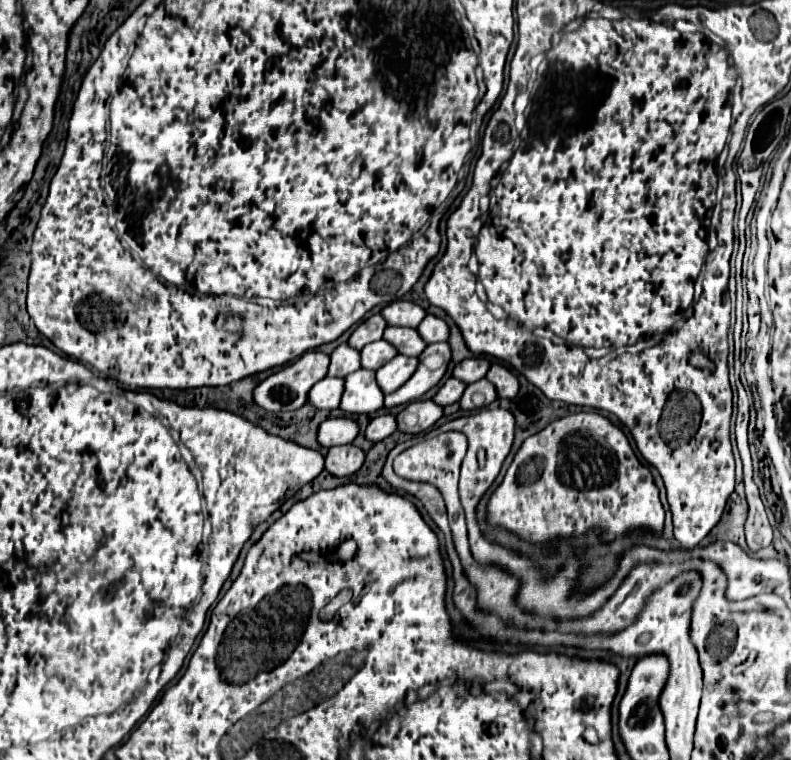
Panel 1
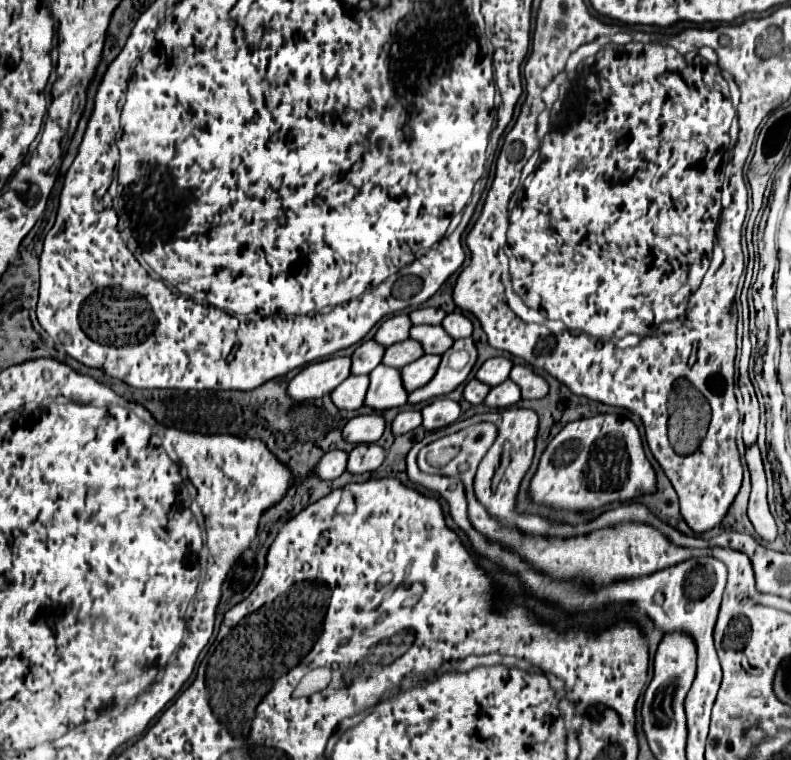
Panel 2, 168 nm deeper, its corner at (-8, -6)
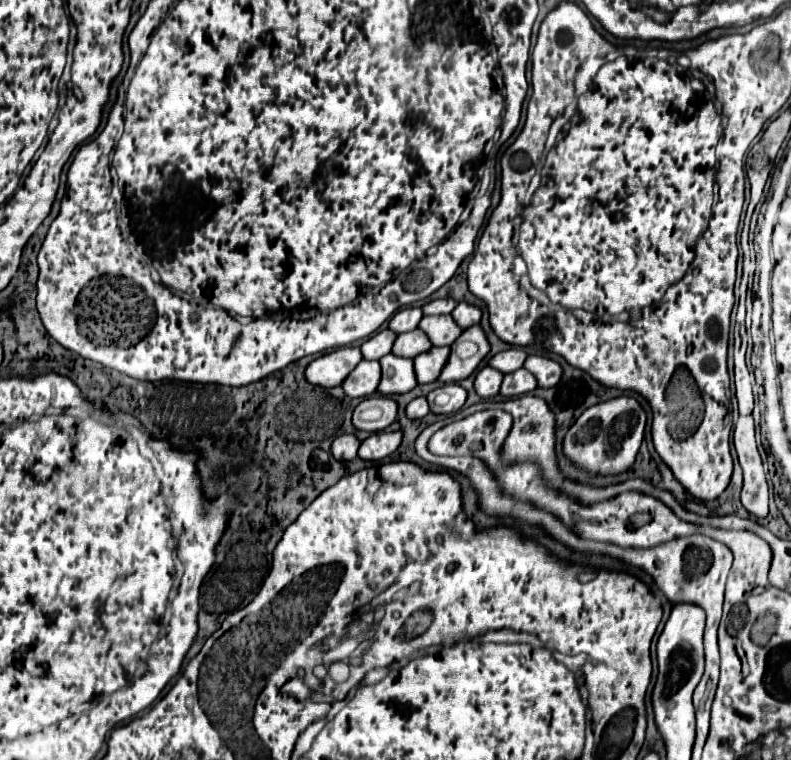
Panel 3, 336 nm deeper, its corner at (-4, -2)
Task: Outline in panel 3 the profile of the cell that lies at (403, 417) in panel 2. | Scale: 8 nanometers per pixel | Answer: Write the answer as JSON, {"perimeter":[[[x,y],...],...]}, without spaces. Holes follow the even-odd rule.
{"perimeter":[[[416,398],[416,400],[412,400],[412,402],[406,406],[406,416],[408,416],[410,420],[424,418],[428,412],[430,412],[430,408],[428,408],[428,404],[426,404],[426,398]]]}

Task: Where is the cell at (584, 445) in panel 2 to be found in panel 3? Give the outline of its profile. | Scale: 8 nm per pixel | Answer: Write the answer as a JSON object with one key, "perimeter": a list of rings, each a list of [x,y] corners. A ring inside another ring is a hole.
{"perimeter":[[[622,396],[596,406],[590,406],[582,416],[568,428],[562,440],[562,454],[578,468],[590,474],[616,476],[628,472],[640,450],[646,428],[646,414],[638,400]]]}

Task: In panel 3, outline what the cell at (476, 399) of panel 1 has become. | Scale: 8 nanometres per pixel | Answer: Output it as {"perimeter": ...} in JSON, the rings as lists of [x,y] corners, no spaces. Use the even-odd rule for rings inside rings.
{"perimeter":[[[524,368],[504,374],[502,386],[500,386],[500,396],[504,398],[512,398],[512,396],[522,396],[528,394],[536,388],[534,384],[534,376],[530,376],[530,372],[524,372]]]}

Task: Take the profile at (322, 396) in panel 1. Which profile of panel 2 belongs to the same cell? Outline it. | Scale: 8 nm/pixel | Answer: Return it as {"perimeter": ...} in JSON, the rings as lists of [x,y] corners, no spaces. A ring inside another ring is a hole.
{"perimeter":[[[348,376],[334,392],[332,400],[342,410],[358,410],[364,404],[366,388],[370,384],[368,376]]]}

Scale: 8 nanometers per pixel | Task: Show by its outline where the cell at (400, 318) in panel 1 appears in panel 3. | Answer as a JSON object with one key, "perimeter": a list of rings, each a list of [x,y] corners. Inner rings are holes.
{"perimeter":[[[444,298],[444,300],[432,300],[428,304],[422,306],[424,316],[434,316],[434,314],[450,314],[456,308],[456,302],[452,298]]]}

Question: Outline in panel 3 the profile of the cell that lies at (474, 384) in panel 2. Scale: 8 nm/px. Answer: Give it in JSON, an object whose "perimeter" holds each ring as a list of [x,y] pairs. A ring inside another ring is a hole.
{"perimeter":[[[482,368],[474,380],[474,390],[480,398],[492,398],[498,394],[498,388],[502,384],[502,372],[496,372],[494,368]]]}

